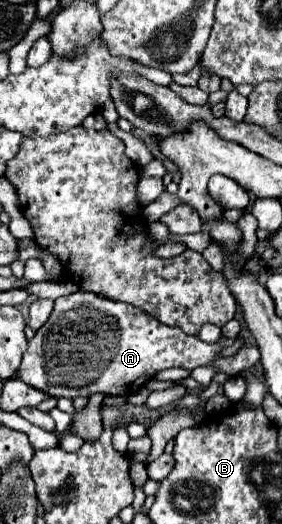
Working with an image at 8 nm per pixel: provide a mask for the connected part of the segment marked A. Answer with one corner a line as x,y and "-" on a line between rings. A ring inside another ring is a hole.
65,296
55,300
55,308
49,320
35,332
33,340
29,342
29,348
23,356
17,378
55,398
61,398
61,396
89,398
93,394
131,396
139,388
143,388
151,378
155,378
157,372
165,368
193,370
197,366
213,366
217,372
223,372
227,376
239,376
243,370
259,362
259,350
255,344
243,344
233,356
221,356
223,350
225,346
221,342
207,344
199,336
191,336
179,328
171,328
157,322
155,318
151,318
143,310
137,310
131,304
107,300
103,296

